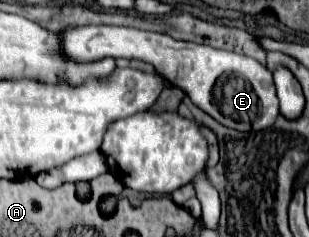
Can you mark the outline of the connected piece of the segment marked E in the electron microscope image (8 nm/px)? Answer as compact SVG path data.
M115 25L65 27L61 29L61 35L61 53L71 61L87 63L99 61L103 57L153 61L153 67L163 73L165 79L169 79L173 85L185 89L197 107L231 129L261 131L271 127L279 115L279 99L275 95L273 75L265 65L251 57L219 51L207 45L177 41L165 33L151 33Z

